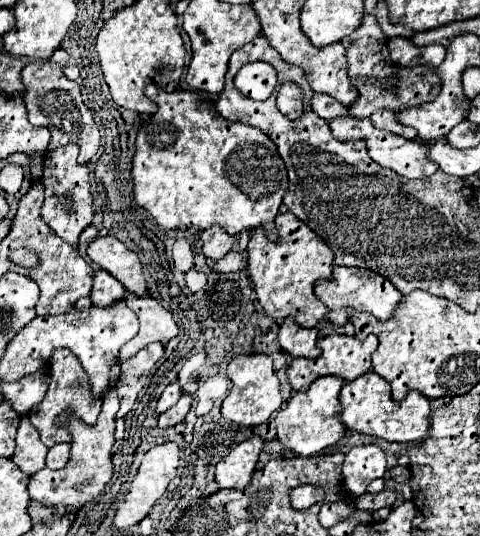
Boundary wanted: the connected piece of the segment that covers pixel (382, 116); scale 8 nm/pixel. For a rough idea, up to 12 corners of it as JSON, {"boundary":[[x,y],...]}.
{"boundary":[[376,110],[370,116],[380,130],[394,132],[408,140],[416,130],[400,124],[396,112]]}

